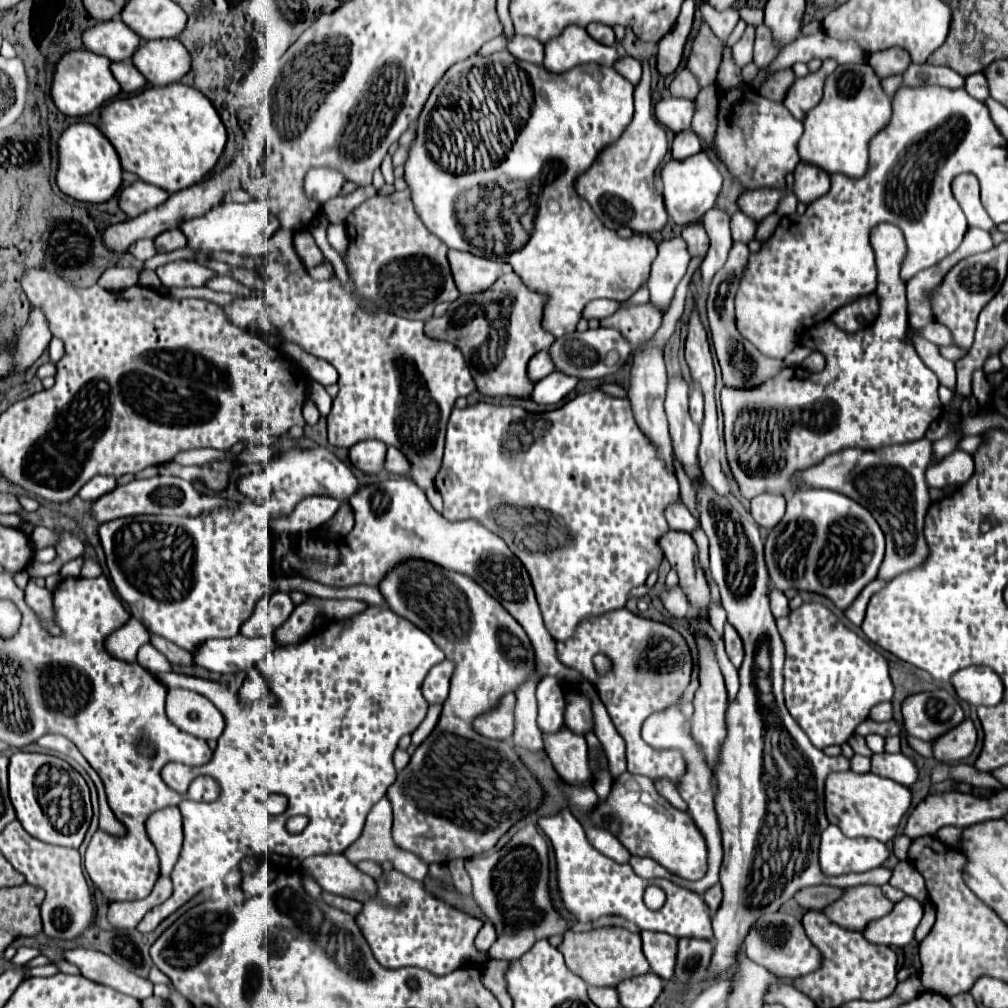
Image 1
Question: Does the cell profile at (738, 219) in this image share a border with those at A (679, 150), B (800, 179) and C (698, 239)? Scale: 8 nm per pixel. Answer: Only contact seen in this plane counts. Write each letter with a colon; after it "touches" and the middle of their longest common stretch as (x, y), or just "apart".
A: apart
B: apart
C: apart

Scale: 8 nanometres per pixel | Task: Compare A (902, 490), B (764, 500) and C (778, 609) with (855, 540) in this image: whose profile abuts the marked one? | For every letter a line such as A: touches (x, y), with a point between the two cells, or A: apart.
A: touches (875, 521)
B: touches (782, 515)
C: touches (780, 589)

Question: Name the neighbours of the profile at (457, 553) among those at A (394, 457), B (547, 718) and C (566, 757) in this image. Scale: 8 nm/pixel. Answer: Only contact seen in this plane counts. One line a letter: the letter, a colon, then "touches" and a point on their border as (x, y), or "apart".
A: touches (396, 475)
B: touches (536, 698)
C: touches (544, 742)

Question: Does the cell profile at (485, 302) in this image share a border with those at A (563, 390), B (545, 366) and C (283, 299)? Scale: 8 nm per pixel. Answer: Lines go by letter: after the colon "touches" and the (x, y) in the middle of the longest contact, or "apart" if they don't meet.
A: touches (532, 391)
B: touches (528, 365)
C: touches (455, 347)

